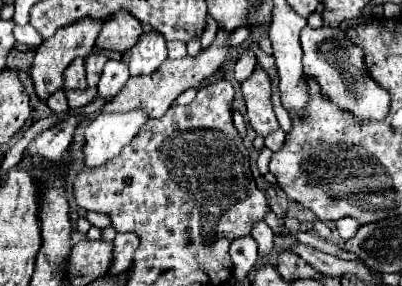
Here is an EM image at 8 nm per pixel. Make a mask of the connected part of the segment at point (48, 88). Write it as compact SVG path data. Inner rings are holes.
M82 17L80 21L60 27L48 41L44 41L38 49L36 49L36 57L32 63L32 79L34 79L34 87L40 99L48 99L48 95L52 95L54 91L62 89L62 71L76 59L76 57L84 57L92 51L94 41L98 37L102 29L102 19L94 19L94 17Z

